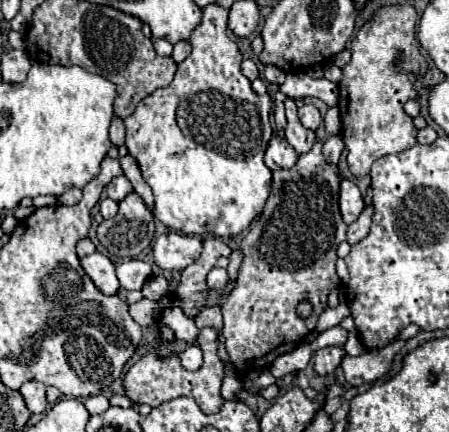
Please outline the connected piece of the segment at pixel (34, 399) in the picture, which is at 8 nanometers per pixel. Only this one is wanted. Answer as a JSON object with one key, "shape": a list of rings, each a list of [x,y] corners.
{"shape":[[[30,380],[20,388],[22,398],[26,400],[26,406],[32,414],[42,414],[48,408],[48,400],[46,400],[46,388],[44,384]]]}

